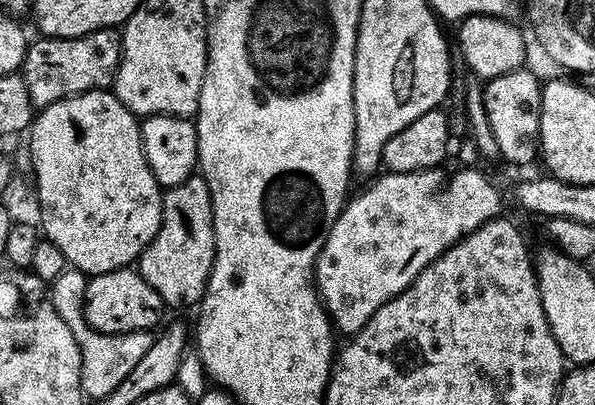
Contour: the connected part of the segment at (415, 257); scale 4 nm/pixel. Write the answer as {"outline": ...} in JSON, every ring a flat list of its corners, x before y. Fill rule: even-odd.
{"outline":[[444,167,428,168,427,170,419,170,418,172,386,171,384,173,385,176,378,175,376,178,370,179,368,181,368,184,370,183,369,188,363,189,357,197,354,195,346,203,345,207,341,209,339,218,331,226,331,230,325,239,325,244,319,250,317,265,313,268,313,279,315,281,317,295,320,296,330,320,333,321,333,327,338,333,345,332,344,334,352,334,359,331,371,318,371,314,375,314,375,310,379,310,379,306,383,306,391,298,395,298,403,290,407,290,407,286,411,286,411,282,415,282,417,275,428,264,438,260,452,244,458,244,467,234,471,234,476,228,483,226,488,220,494,219,500,213,497,211,501,208,501,196,497,193,496,186,479,169,457,168,454,172,445,171,446,169]]}

